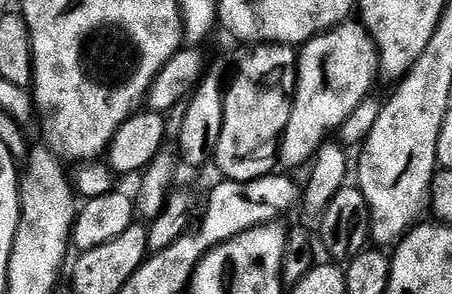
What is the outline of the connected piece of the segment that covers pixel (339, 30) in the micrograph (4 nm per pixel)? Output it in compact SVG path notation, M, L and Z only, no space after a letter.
M344 21L302 44L297 55L297 74L289 121L279 144L277 159L280 164L284 163L287 167L310 164L328 136L326 133L334 127L342 128L363 100L372 94L371 82L380 66L375 40L362 22L351 22Z

